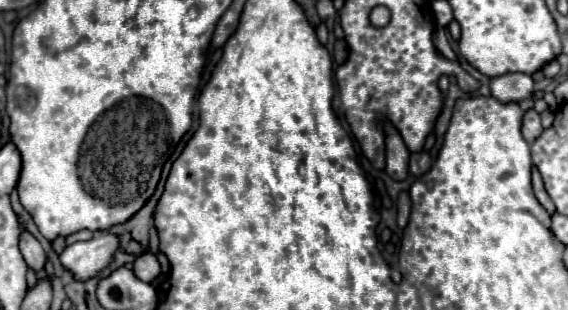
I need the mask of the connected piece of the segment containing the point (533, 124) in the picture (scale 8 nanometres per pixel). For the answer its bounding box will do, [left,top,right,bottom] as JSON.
[522,109,542,143]

